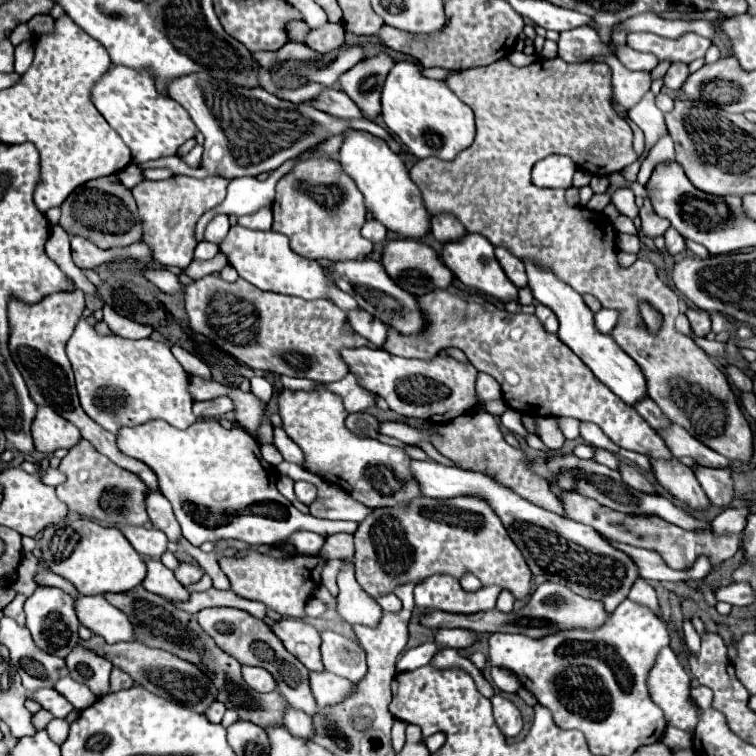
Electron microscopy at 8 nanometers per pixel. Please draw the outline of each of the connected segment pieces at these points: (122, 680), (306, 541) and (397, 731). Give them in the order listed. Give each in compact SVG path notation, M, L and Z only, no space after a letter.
M114 667L112 675L110 675L110 689L112 691L122 691L122 689L130 689L134 685L134 681L130 679L128 673L124 673L122 669Z
M298 531L294 537L290 537L288 541L284 541L292 547L296 547L298 553L302 555L316 555L322 545L324 545L324 539L318 535L318 533L310 533L310 531Z
M396 721L394 727L392 727L392 747L394 747L394 751L400 751L402 745L404 745L404 729L406 729L404 721Z

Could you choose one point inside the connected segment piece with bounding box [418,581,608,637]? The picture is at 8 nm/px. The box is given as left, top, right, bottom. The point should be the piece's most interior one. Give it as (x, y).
(551, 608)

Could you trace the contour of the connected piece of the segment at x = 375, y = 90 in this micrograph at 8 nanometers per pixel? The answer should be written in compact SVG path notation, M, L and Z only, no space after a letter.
M382 53L360 61L360 65L352 67L338 79L340 89L358 105L362 117L376 119L380 115L380 93L392 67L394 61Z

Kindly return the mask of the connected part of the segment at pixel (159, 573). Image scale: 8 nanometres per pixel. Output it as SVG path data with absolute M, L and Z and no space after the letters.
M148 559L146 567L148 567L148 573L146 573L144 581L142 581L142 587L146 591L162 595L164 599L170 599L170 601L188 599L188 591L176 581L174 573L168 567L164 567L156 559Z

